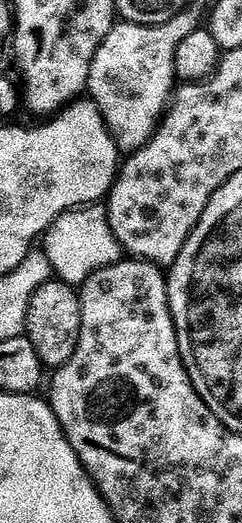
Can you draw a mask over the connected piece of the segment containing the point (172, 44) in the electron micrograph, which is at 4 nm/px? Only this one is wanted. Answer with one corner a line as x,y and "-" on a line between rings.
117,22
102,41
94,57
86,91
91,102
95,103
96,108
102,113
112,140
116,142
121,152
131,153
145,147
155,135
156,128
160,126
169,110
170,100
173,98
174,88
178,83
176,50
182,38
181,32
171,31
172,29
168,25
143,27
137,23

